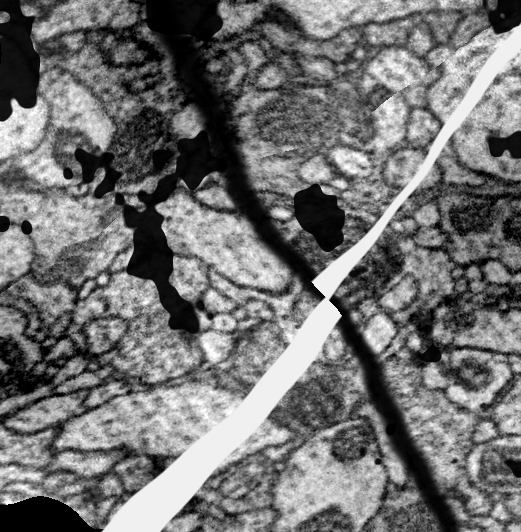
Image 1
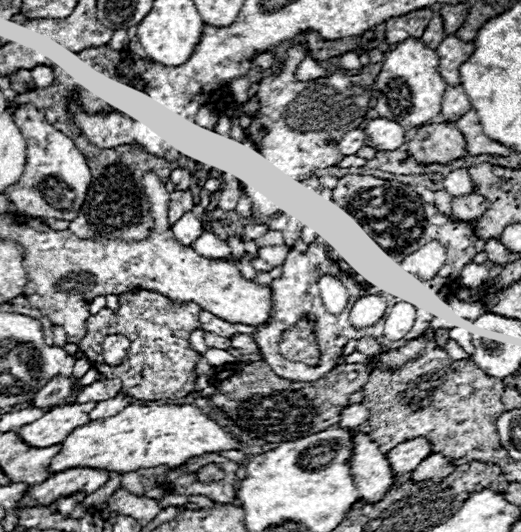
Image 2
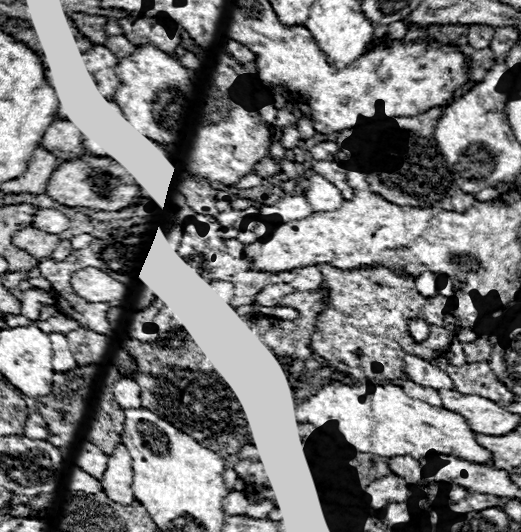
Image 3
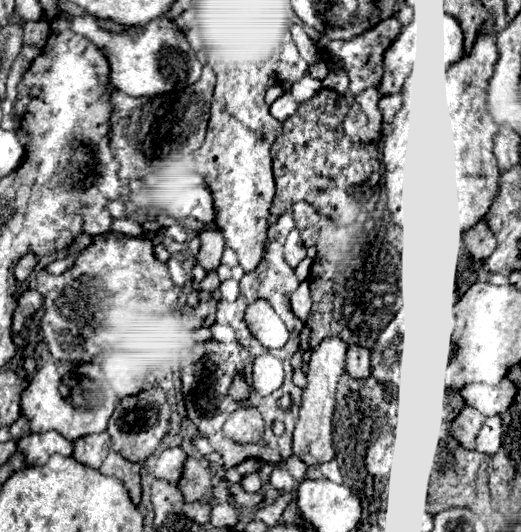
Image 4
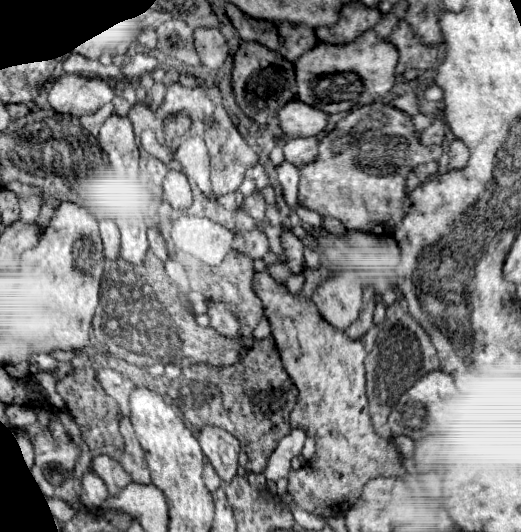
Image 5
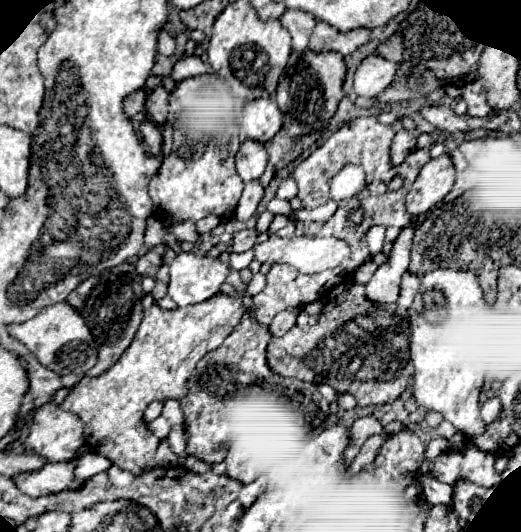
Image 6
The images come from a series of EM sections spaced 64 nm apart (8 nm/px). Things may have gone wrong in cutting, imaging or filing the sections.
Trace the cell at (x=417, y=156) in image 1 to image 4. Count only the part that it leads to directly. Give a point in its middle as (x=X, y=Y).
(x=137, y=426)

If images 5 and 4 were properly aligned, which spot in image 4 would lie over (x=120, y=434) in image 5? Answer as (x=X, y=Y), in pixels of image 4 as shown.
(x=508, y=185)

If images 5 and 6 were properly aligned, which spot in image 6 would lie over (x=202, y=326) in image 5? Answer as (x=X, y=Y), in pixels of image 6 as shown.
(x=302, y=331)

